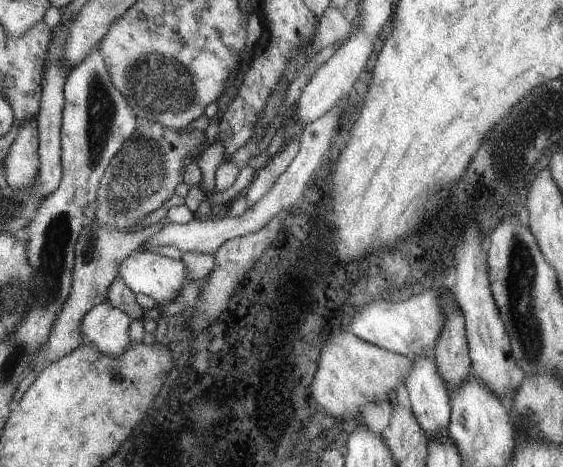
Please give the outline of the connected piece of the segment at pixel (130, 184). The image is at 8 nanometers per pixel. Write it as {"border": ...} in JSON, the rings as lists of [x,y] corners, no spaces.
{"border":[[[145,123],[136,129],[131,138],[115,153],[109,161],[101,178],[97,197],[94,222],[86,222],[87,227],[94,224],[107,225],[119,231],[129,232],[140,229],[140,222],[175,194],[177,185],[183,179],[185,158],[199,149],[206,140],[205,131],[183,131],[163,128],[160,124]]]}

